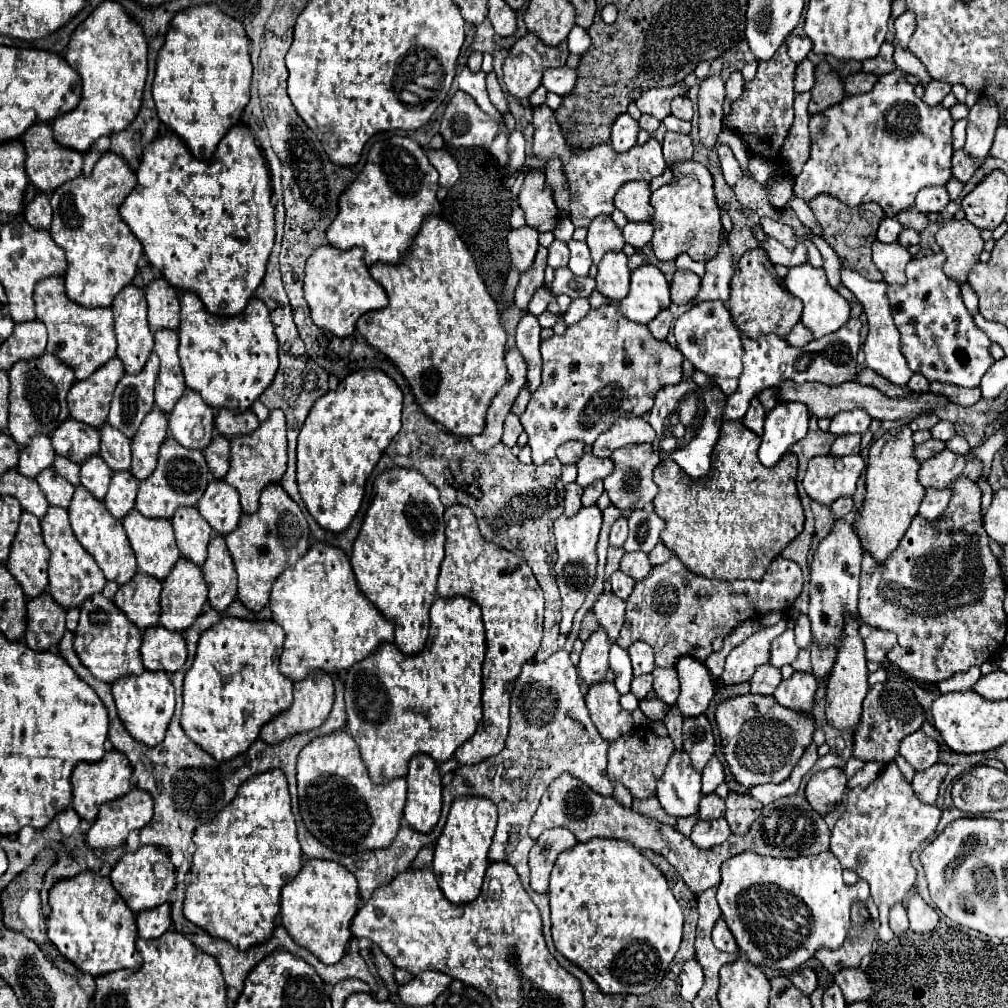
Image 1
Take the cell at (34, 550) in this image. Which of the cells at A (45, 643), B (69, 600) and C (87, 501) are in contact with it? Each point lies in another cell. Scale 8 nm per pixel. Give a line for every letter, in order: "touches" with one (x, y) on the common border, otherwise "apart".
A: touches (37, 594)
B: touches (48, 550)
C: apart

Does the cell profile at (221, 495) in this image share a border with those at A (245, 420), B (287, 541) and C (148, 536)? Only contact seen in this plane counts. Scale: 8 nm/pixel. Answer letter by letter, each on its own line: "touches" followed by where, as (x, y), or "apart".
A: apart
B: touches (236, 526)
C: apart

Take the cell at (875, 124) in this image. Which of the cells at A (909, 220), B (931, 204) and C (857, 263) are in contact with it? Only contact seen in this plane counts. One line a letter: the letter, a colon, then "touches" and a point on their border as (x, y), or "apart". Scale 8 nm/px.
A: touches (903, 210)
B: touches (923, 188)
C: touches (848, 205)

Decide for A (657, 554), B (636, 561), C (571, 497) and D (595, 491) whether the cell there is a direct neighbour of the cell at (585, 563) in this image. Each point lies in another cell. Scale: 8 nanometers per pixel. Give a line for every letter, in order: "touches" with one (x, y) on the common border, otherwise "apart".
A: apart
B: apart
C: touches (572, 516)
D: touches (589, 506)

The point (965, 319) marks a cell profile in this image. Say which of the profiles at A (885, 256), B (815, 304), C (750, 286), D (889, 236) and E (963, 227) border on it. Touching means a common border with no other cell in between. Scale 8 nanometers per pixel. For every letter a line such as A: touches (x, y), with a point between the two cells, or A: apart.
A: touches (905, 275)
B: apart
C: apart
D: apart
E: touches (944, 271)

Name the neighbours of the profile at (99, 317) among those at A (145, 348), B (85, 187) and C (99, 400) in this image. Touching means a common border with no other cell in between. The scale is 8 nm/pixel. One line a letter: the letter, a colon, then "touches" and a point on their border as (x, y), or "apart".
A: touches (113, 330)
B: touches (76, 301)
C: touches (96, 369)

